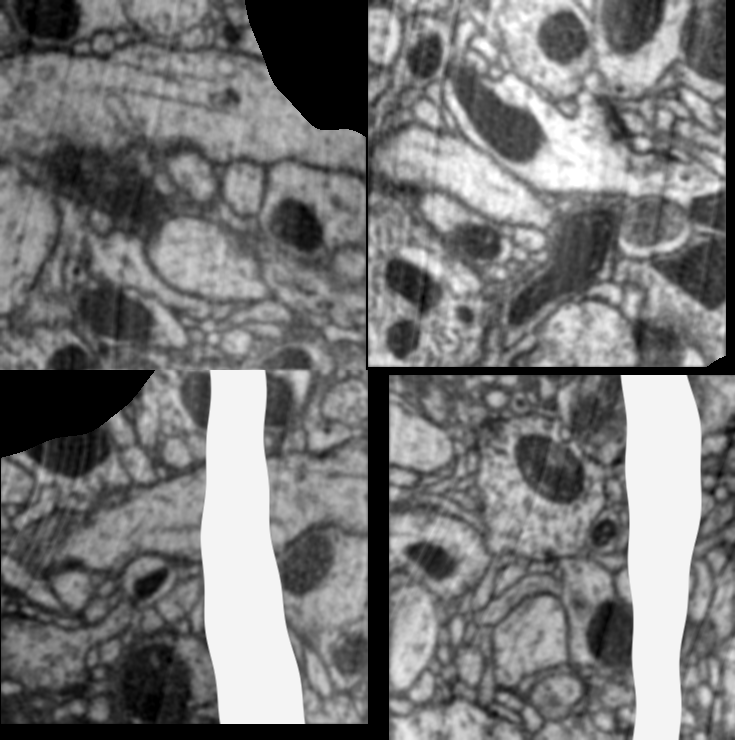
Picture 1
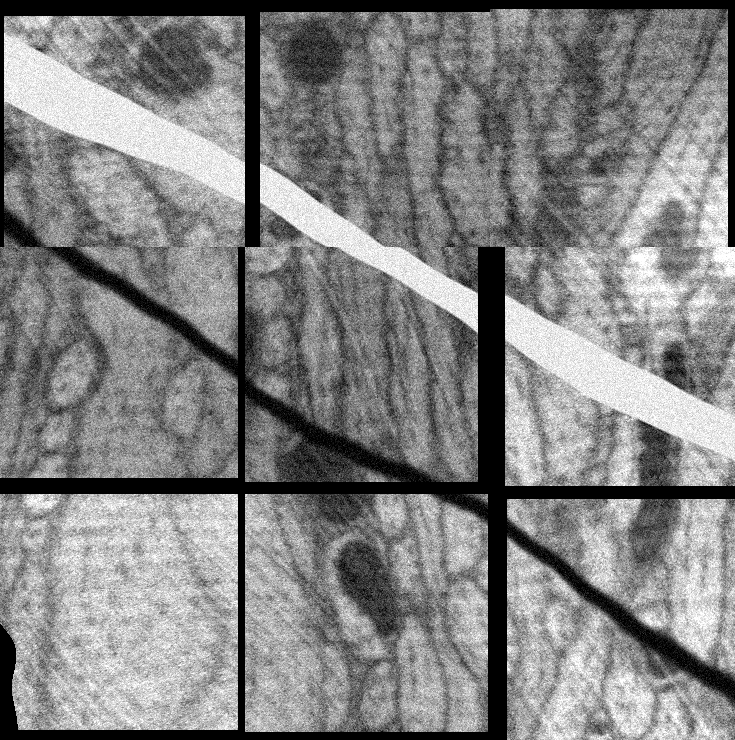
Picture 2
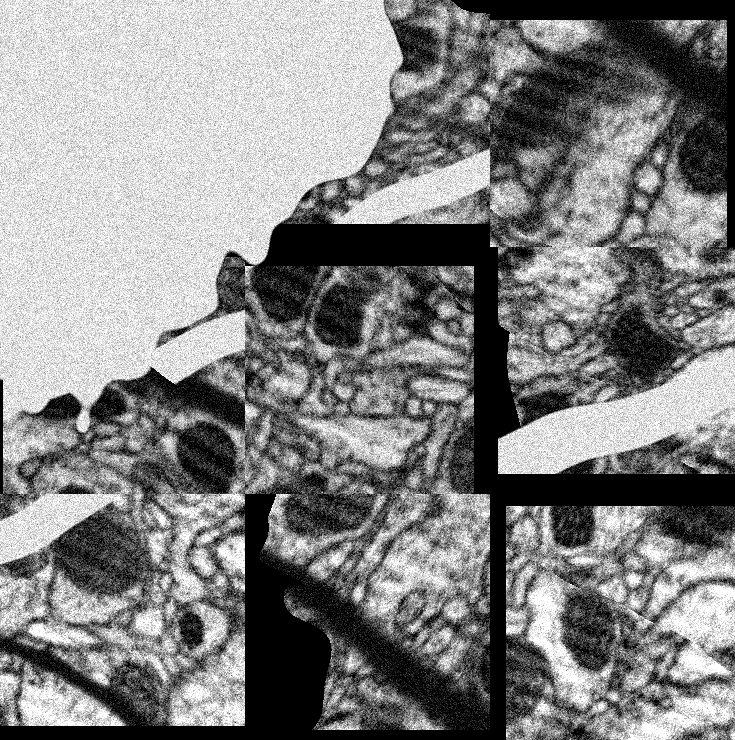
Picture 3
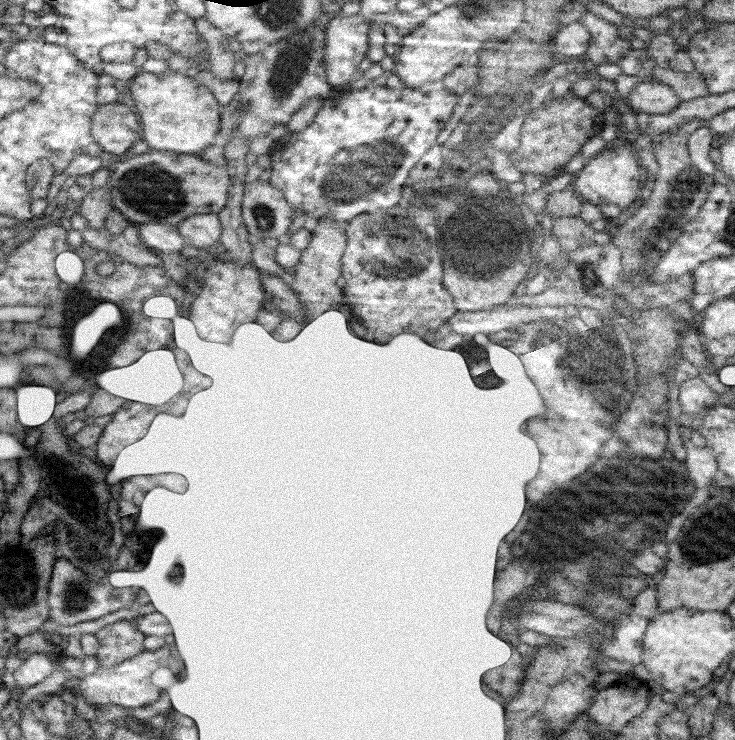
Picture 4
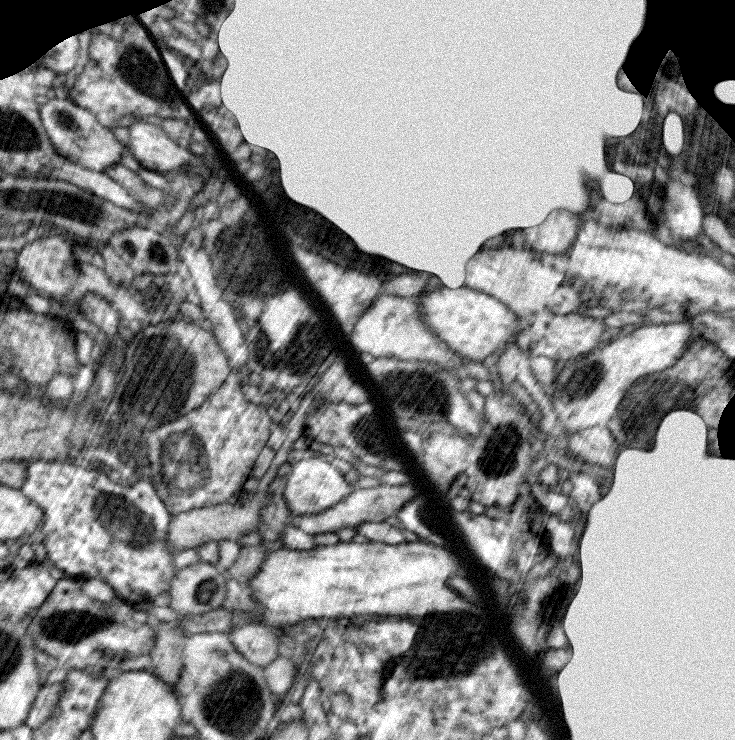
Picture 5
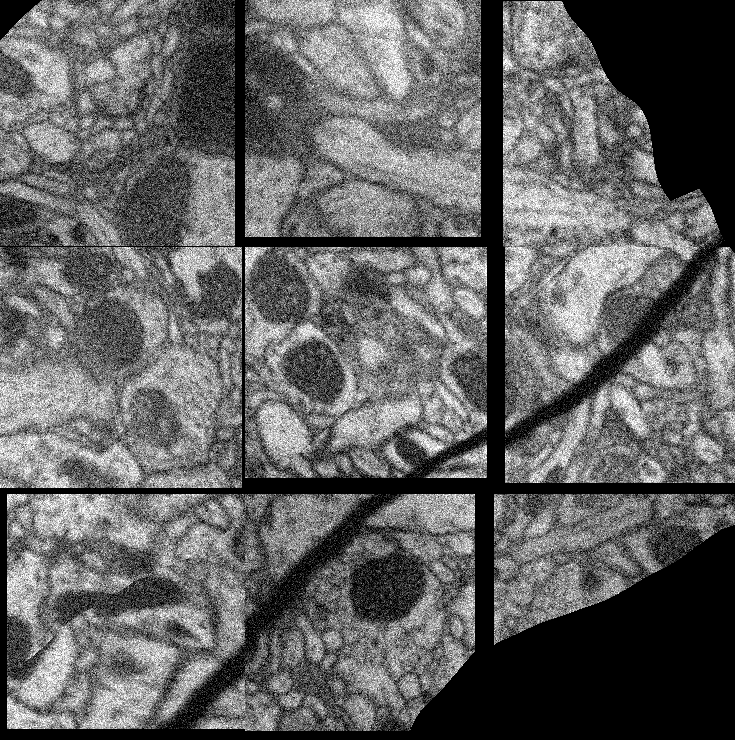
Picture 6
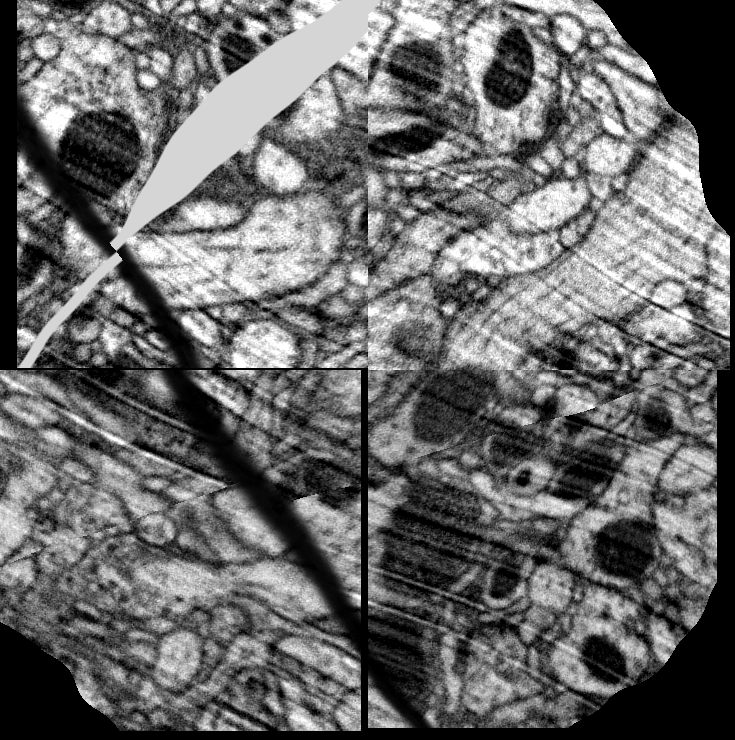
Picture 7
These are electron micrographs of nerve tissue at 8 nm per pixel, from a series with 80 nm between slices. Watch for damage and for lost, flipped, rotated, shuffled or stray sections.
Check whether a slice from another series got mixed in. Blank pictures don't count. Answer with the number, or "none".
2

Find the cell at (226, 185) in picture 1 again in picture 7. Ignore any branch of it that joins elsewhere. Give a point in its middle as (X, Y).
(180, 658)

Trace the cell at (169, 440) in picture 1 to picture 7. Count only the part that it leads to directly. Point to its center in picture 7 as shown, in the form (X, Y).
(551, 584)

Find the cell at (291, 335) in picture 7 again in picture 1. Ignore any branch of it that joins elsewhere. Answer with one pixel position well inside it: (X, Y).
(375, 29)

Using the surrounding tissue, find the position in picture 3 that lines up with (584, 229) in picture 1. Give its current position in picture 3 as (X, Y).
(652, 348)

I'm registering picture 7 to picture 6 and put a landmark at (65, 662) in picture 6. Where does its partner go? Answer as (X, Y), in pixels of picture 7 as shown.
(468, 51)

